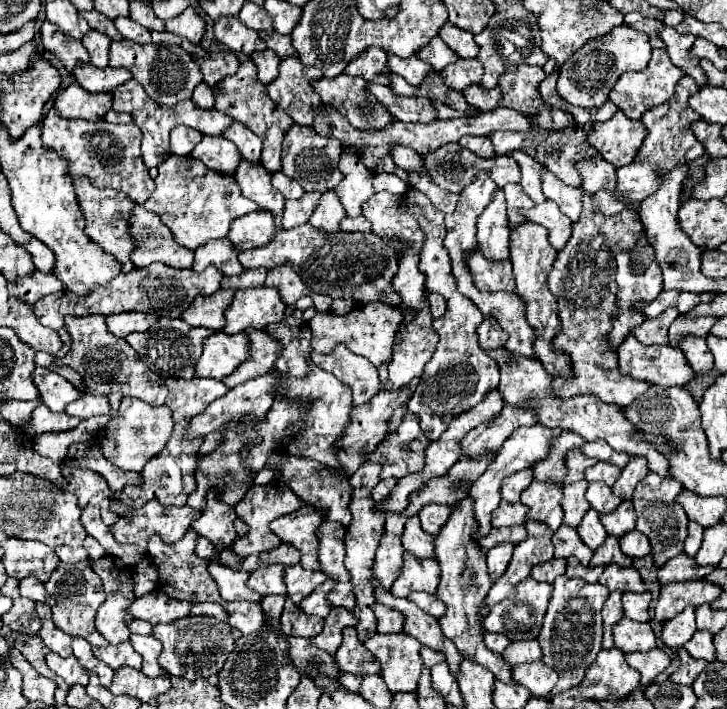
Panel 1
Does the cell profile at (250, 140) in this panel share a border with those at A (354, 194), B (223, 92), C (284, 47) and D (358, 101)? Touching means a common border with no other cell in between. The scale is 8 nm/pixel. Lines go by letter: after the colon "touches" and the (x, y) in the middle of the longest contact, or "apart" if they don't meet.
A: apart
B: touches (252, 133)
C: apart
D: apart

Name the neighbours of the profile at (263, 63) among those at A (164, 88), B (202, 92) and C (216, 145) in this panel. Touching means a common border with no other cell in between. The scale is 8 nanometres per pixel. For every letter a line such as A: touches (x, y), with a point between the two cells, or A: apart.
A: apart
B: apart
C: apart

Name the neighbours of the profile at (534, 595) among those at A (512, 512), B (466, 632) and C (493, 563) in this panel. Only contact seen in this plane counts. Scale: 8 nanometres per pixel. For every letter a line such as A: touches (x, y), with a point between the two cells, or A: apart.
A: apart
B: touches (482, 624)
C: apart

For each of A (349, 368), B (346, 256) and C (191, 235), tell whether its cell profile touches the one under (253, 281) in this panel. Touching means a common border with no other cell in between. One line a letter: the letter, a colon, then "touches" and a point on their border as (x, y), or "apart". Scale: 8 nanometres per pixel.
A: apart
B: touches (257, 268)
C: apart

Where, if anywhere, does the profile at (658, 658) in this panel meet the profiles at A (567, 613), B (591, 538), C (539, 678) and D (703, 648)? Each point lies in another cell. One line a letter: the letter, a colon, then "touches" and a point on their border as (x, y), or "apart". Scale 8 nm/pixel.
A: apart
B: apart
C: apart
D: apart

